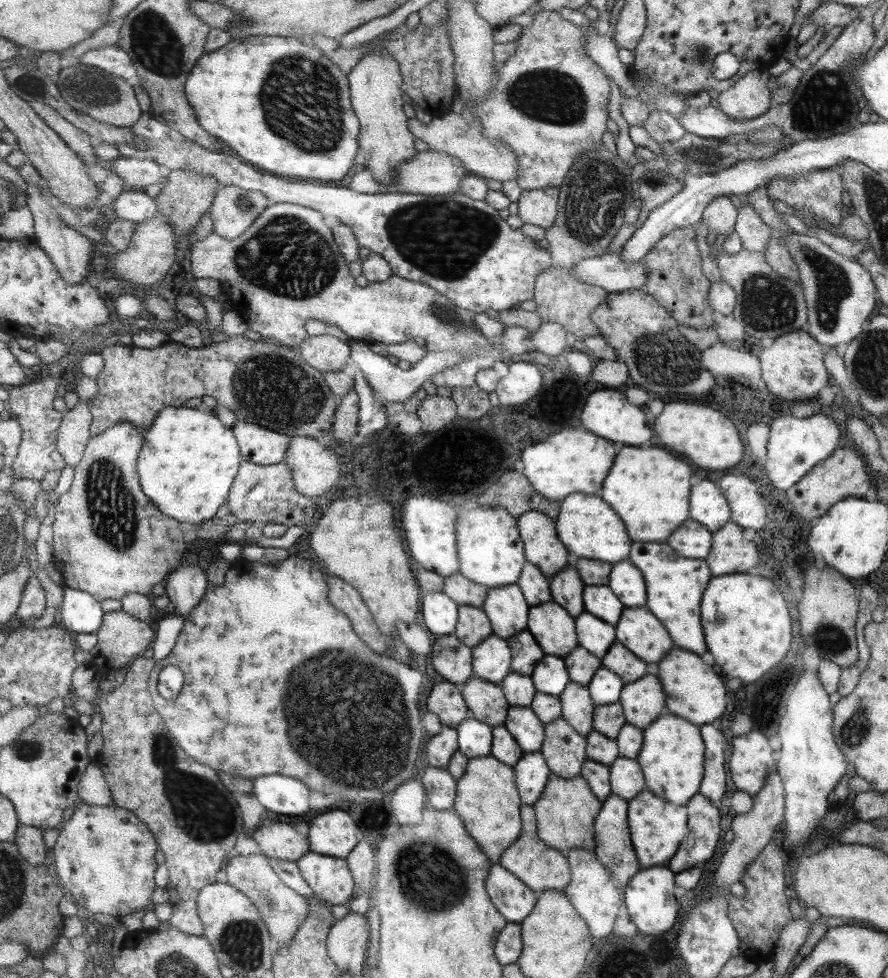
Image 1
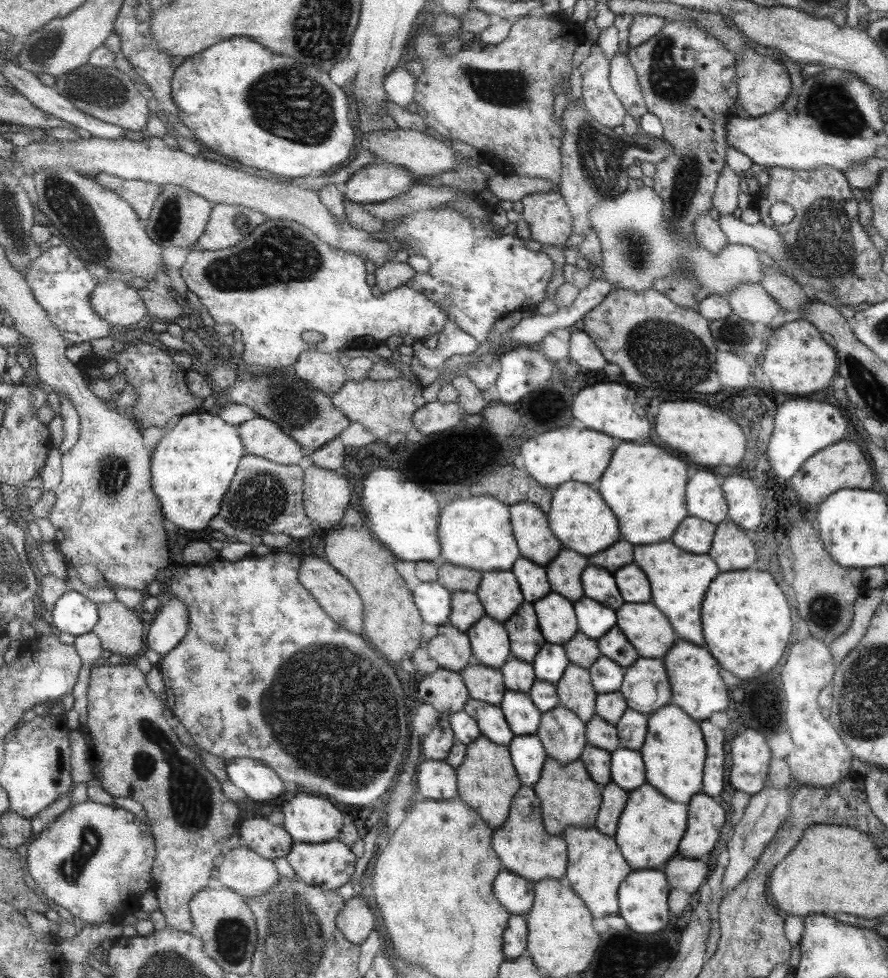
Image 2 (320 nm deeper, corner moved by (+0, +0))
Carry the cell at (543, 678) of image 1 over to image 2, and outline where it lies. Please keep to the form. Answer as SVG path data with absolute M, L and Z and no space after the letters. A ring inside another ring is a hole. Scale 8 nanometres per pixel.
M544 642L543 647L532 663L536 668L536 678L555 686L563 678L563 672L570 661L563 646Z

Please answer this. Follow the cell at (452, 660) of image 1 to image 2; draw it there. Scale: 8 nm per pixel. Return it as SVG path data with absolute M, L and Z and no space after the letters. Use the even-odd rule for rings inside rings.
M451 624L439 626L436 637L430 640L427 647L429 658L435 660L438 666L443 669L459 673L474 661L470 637L466 632L461 632L461 629L455 628Z

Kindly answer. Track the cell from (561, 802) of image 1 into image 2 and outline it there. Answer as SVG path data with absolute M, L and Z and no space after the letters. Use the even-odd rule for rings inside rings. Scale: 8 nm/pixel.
M547 757L541 771L541 780L534 788L541 799L545 832L550 835L561 835L565 827L590 829L595 826L596 814L603 802L603 792L601 786L591 781L580 758L569 764L559 764Z

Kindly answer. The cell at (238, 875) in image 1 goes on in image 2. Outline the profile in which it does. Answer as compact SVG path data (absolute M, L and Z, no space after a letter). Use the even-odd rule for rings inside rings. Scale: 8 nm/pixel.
M243 845L234 848L229 854L224 855L224 860L225 862L218 867L218 885L233 889L244 897L261 896L270 888L275 887L277 881L281 878L279 872L277 872L277 866L273 864L273 860L258 855L253 849Z

